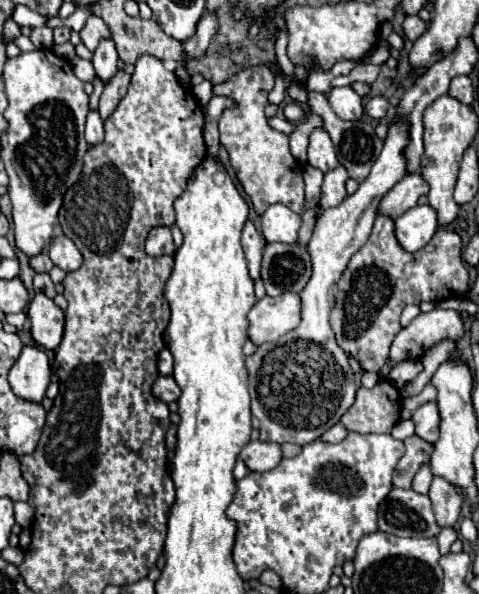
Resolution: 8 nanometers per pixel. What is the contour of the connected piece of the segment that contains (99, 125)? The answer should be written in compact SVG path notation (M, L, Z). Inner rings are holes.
M90 110L86 118L86 142L92 146L102 140L104 140L104 122L98 110Z

